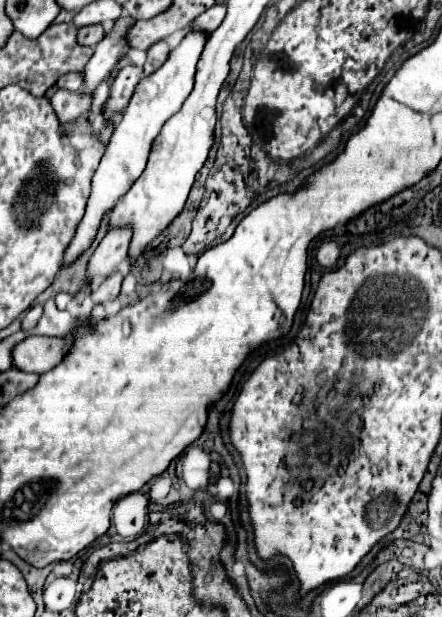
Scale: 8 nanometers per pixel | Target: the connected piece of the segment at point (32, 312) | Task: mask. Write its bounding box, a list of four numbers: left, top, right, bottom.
[21,305,43,331]

